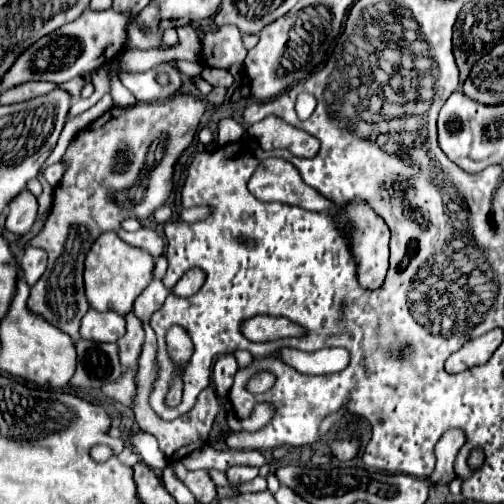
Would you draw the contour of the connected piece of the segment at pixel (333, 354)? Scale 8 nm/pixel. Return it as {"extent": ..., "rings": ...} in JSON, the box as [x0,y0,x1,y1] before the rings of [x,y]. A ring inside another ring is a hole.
{"extent":[280,347,348,375],"rings":[[[334,347],[334,349],[320,349],[316,353],[302,353],[296,349],[282,349],[280,357],[284,363],[292,365],[300,373],[306,375],[322,375],[322,373],[336,373],[348,365],[348,351]]]}

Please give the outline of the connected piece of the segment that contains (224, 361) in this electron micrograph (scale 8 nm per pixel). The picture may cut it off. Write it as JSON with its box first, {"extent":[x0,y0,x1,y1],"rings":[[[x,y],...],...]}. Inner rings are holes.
{"extent":[212,355,238,397],"rings":[[[220,355],[216,359],[214,371],[212,371],[212,381],[214,381],[214,387],[220,397],[228,397],[232,383],[234,383],[236,369],[238,369],[238,363],[236,363],[234,355]]]}

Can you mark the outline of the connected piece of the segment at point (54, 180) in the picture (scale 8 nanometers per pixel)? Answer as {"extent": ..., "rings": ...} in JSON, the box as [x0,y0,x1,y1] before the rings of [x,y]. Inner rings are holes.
{"extent":[44,163,64,185],"rings":[[[56,163],[56,165],[52,165],[52,167],[48,167],[44,171],[44,177],[46,177],[46,181],[50,185],[58,185],[60,179],[62,179],[62,173],[64,173],[64,165],[62,163]]]}

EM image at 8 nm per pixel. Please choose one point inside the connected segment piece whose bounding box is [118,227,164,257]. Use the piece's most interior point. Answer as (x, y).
(145, 238)

